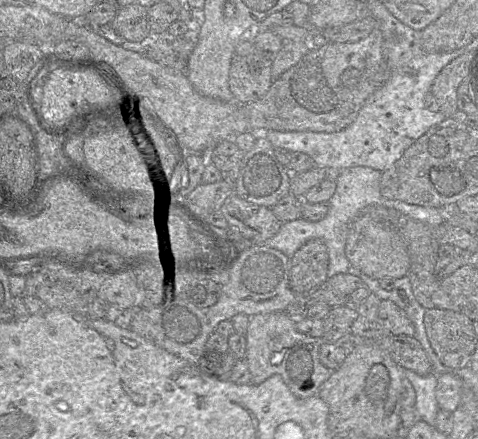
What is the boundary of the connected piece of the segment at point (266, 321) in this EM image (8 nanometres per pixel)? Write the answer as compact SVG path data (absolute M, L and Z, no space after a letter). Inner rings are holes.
M272 312L250 316L246 337L246 356L251 383L258 385L273 375L280 375L298 399L307 399L318 394L320 386L331 376L330 369L325 367L320 359L319 352L321 339L307 336L296 327L296 320L285 312ZM279 352L284 353L284 359L278 365L271 363L271 358Z

